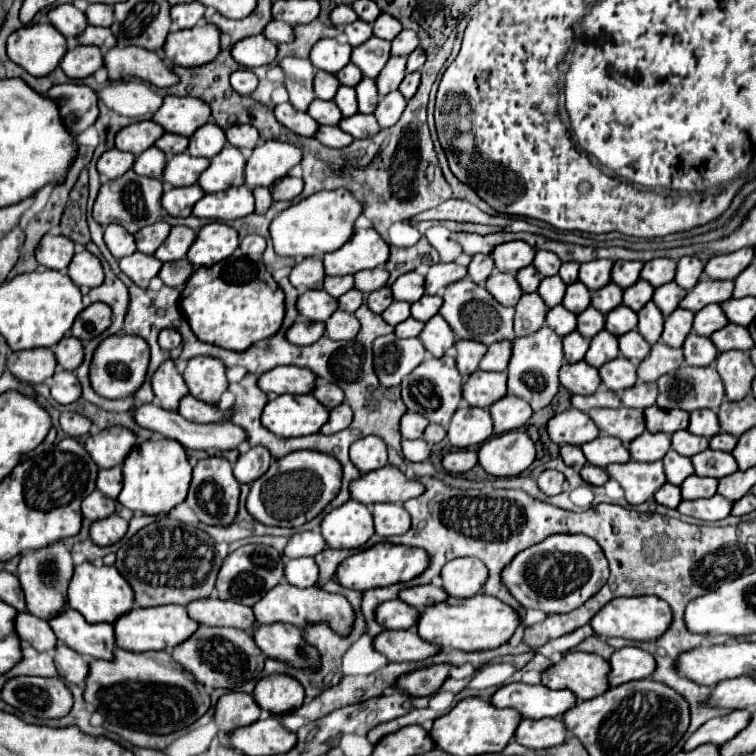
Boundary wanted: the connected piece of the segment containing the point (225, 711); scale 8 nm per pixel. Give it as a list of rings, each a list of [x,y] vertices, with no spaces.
[[[227,693],[215,705],[215,723],[223,733],[233,733],[237,727],[247,727],[255,723],[259,715],[261,709],[249,693]]]

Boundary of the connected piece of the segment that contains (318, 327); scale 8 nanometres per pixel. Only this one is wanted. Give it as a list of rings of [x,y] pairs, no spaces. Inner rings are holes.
[[[297,321],[289,331],[287,339],[293,345],[313,345],[317,339],[321,339],[325,333],[325,323],[317,321]]]

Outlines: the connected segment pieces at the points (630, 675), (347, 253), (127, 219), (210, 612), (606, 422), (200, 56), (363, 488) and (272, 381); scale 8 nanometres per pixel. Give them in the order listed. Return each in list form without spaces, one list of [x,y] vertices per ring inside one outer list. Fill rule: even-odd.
[[[623,647],[613,653],[609,659],[611,663],[611,673],[609,673],[609,683],[613,687],[623,685],[627,681],[635,679],[647,679],[655,671],[655,657],[639,647]]]
[[[357,229],[353,239],[349,239],[341,249],[323,257],[327,275],[351,275],[363,269],[375,269],[385,265],[387,259],[389,245],[375,229]]]
[[[127,171],[123,177],[119,177],[113,183],[103,183],[99,197],[93,207],[93,219],[99,221],[101,225],[117,223],[125,227],[129,233],[137,233],[145,225],[153,225],[155,221],[161,219],[161,195],[163,187],[159,179],[151,177],[139,177],[135,171]]]
[[[217,597],[189,603],[187,611],[189,617],[195,619],[199,625],[209,625],[209,627],[235,627],[247,631],[255,623],[251,607],[233,601],[221,601]]]
[[[591,409],[589,415],[603,435],[617,437],[625,445],[629,445],[633,439],[647,431],[643,409]]]
[[[205,23],[167,35],[165,55],[179,67],[199,67],[213,61],[221,51],[221,31]]]
[[[385,465],[361,475],[351,483],[351,497],[363,505],[375,503],[405,503],[425,491],[417,479],[407,479],[397,467]]]
[[[275,367],[259,377],[259,387],[275,395],[307,395],[317,387],[315,373],[303,367]]]

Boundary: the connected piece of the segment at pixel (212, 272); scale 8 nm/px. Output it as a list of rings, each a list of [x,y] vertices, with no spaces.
[[[233,255],[213,267],[197,269],[183,289],[181,307],[201,341],[241,353],[279,331],[285,317],[285,293],[263,263]]]

